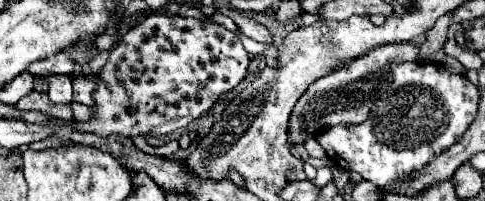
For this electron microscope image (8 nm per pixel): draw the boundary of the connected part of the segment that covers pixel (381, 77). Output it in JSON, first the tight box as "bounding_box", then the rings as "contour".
{"bounding_box":[289,44,417,142],"contour":[[[385,44],[375,50],[371,50],[367,56],[359,56],[359,60],[353,60],[349,66],[343,66],[319,80],[315,80],[307,92],[299,98],[291,112],[289,120],[289,132],[291,132],[291,142],[303,142],[305,134],[317,134],[327,126],[335,124],[361,124],[371,106],[383,96],[383,92],[391,86],[391,72],[389,72],[389,62],[391,60],[417,60],[417,48],[411,44]]]}

